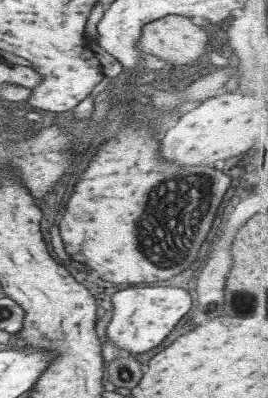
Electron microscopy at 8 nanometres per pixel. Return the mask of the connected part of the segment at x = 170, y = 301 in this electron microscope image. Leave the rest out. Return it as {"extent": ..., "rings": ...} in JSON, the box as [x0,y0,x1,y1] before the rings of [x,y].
{"extent":[106,286,192,356],"rings":[[[170,286],[128,287],[112,294],[111,318],[106,325],[106,334],[110,342],[120,350],[134,356],[148,352],[163,342],[168,332],[180,322],[190,310],[192,301],[186,288]]]}

